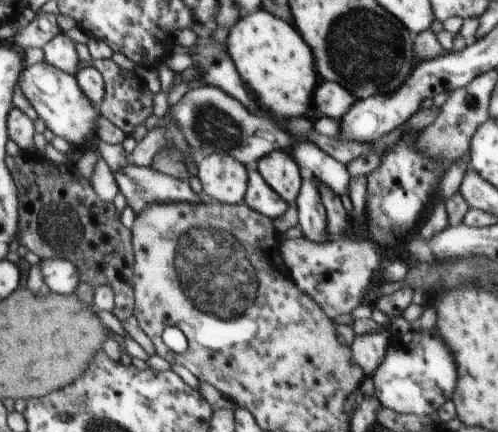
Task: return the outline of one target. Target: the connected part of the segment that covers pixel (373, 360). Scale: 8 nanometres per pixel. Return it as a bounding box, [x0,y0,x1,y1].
[351,331,392,377]

